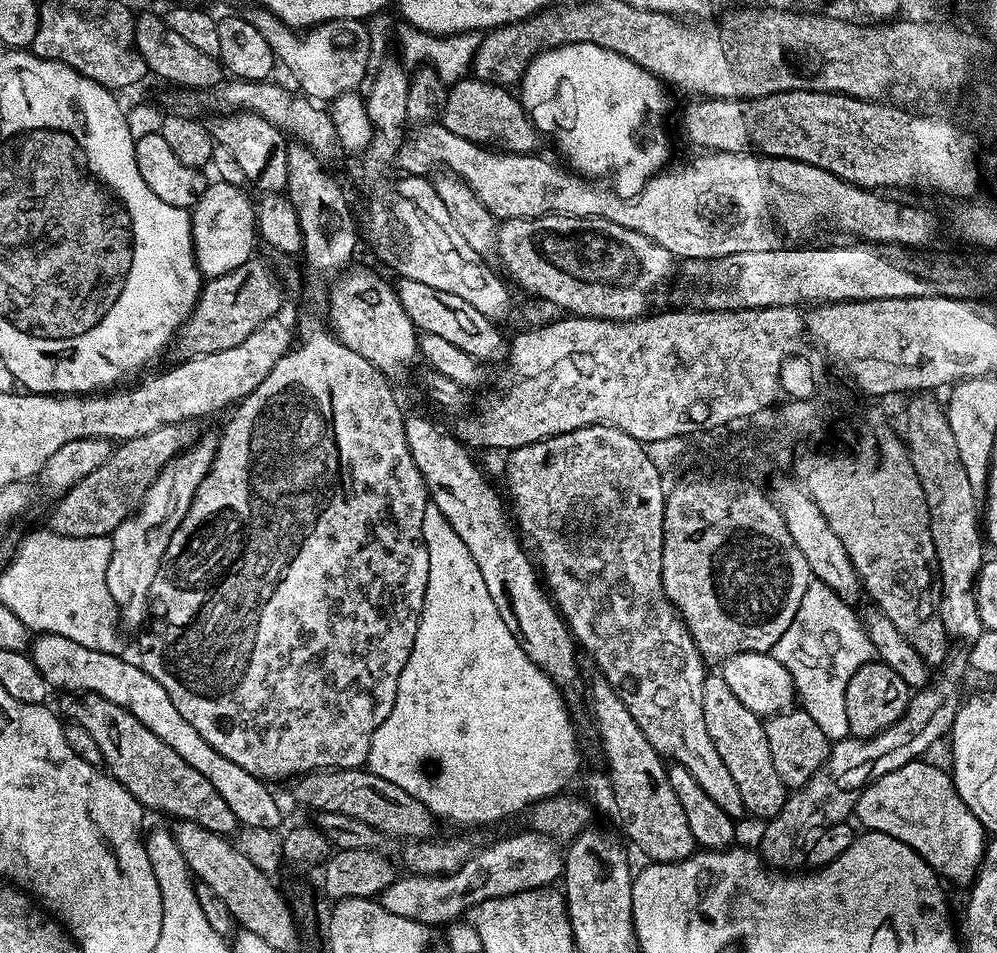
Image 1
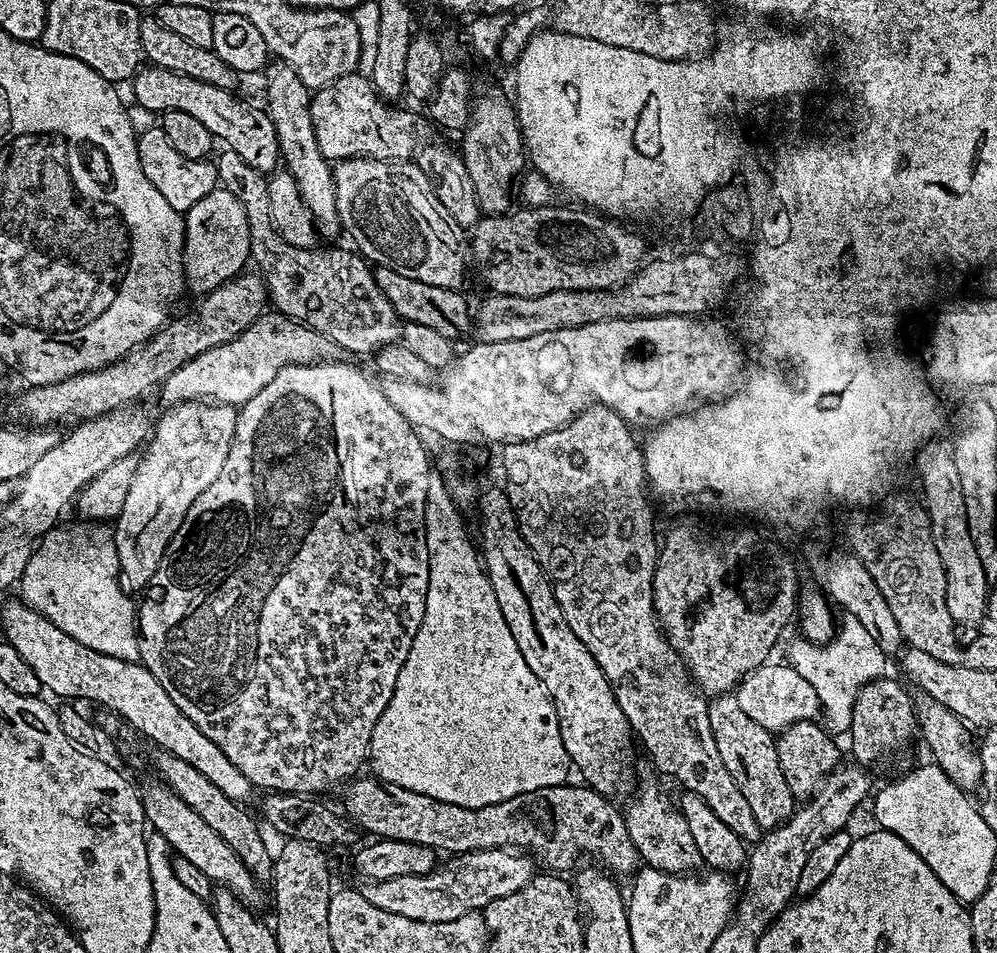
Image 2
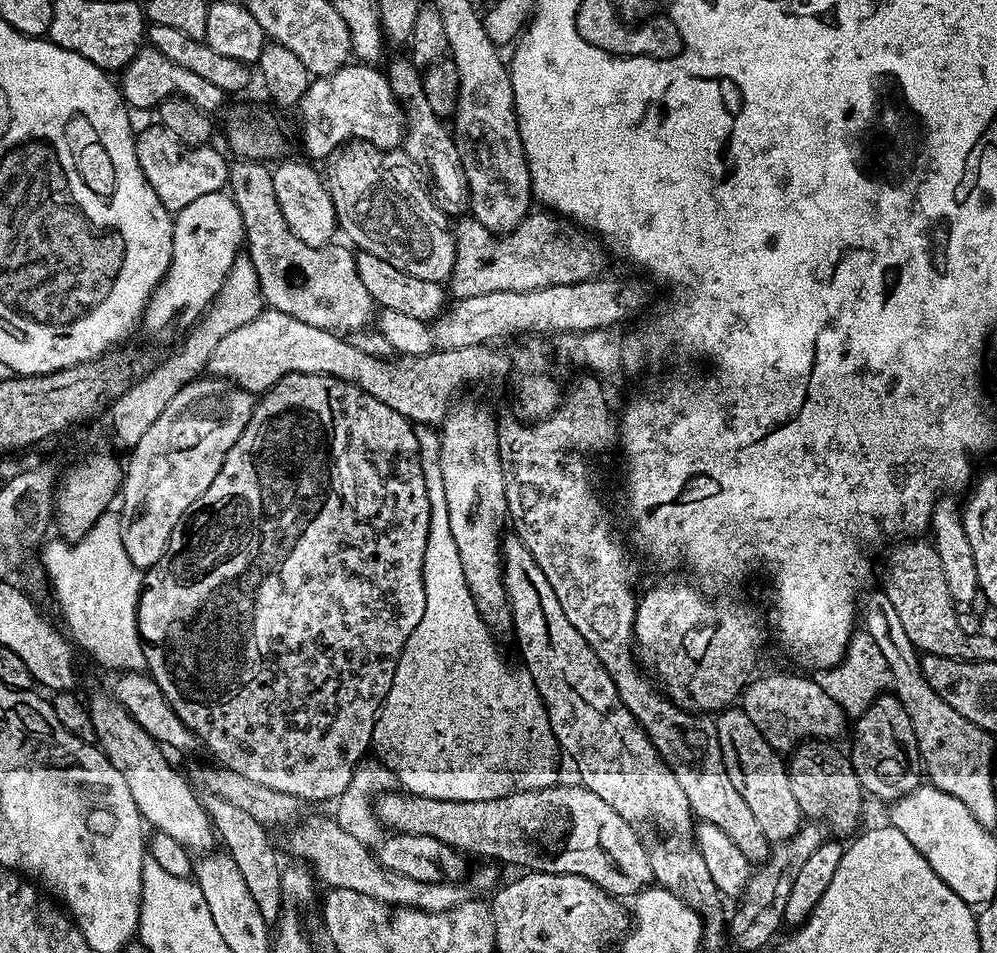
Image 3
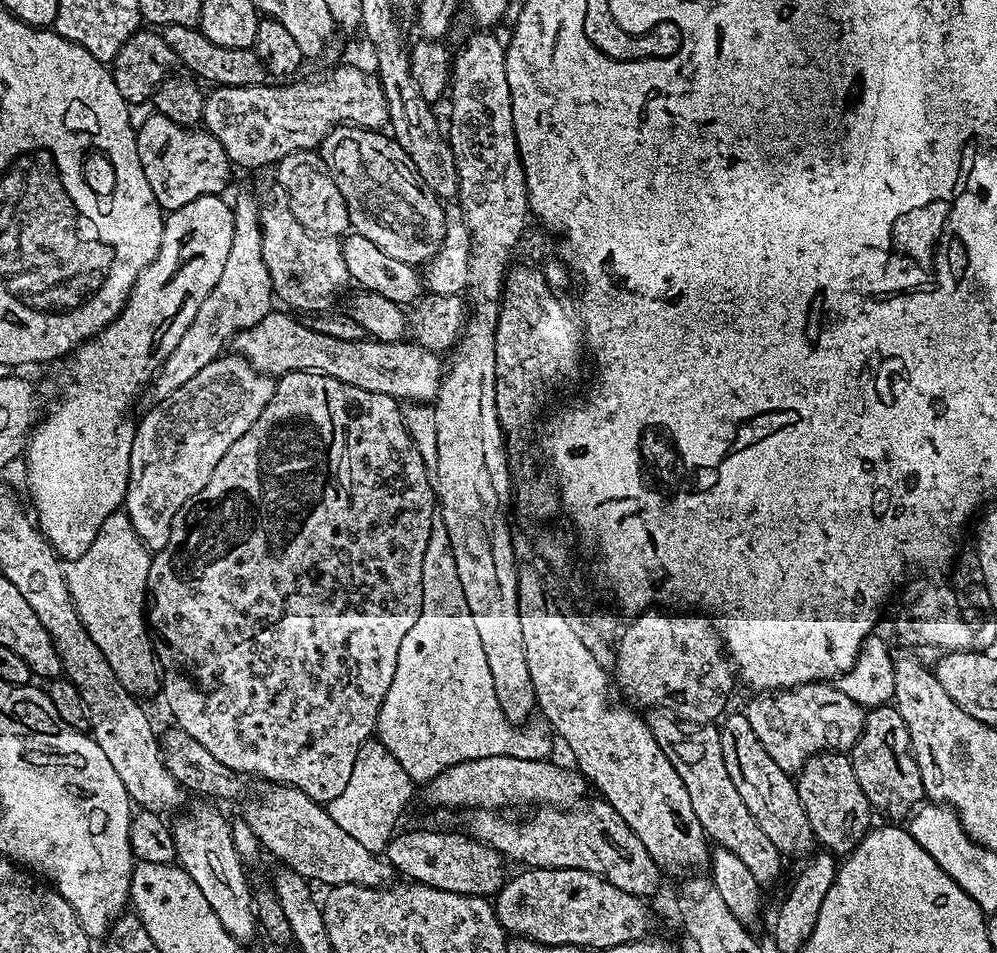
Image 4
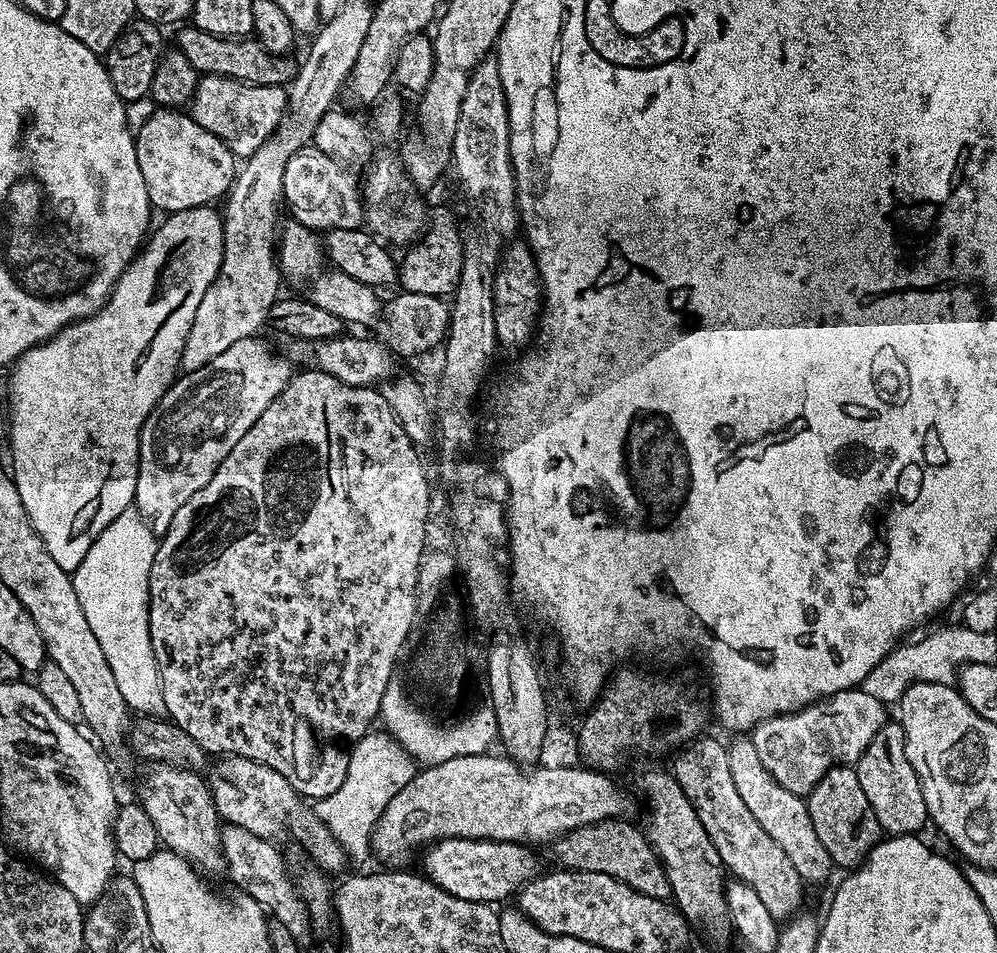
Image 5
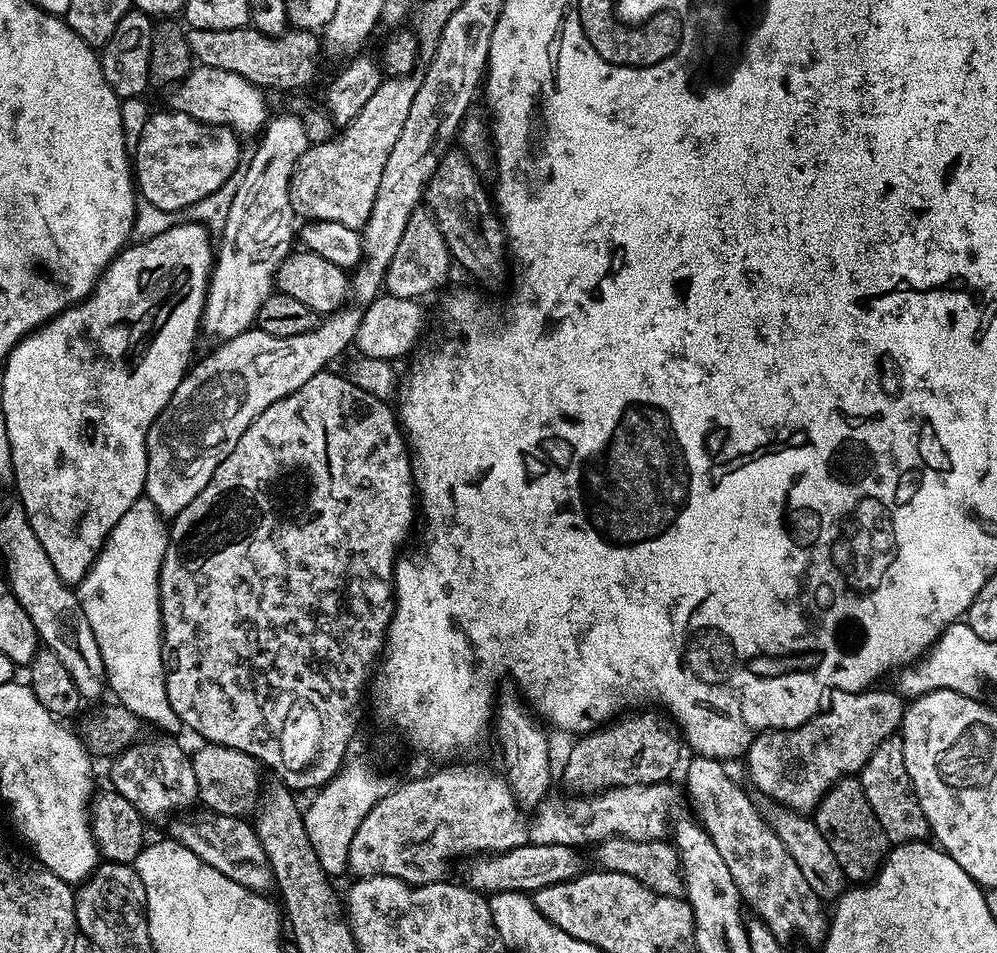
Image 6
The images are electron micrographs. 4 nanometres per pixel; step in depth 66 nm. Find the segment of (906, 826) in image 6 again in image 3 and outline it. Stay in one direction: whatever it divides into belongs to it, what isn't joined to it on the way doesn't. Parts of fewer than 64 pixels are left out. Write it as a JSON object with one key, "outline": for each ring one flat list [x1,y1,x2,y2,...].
{"outline":[[895,694,876,697,855,721,856,737,852,740,850,759,861,789,880,800,895,802,910,794,922,783,922,761,910,714]]}

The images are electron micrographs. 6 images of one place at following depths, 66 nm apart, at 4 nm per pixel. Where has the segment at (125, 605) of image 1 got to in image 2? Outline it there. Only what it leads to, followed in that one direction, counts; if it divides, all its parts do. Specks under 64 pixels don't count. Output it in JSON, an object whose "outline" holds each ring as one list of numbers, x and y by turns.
{"outline":[[191,400,185,404,173,404,165,412,168,413,157,424,155,421,154,427,151,429,150,439,143,449,143,452,145,451,144,457,141,455,136,461,134,482,130,482,130,491,126,494,126,502,122,502,122,510,114,521,114,539,116,541,116,553,118,554,118,566,120,567,120,584,124,587,124,591,129,594,136,594,139,588,140,591,147,589,150,578,154,578,154,570,158,570,158,566,164,557,164,551,170,546,182,518,186,518,186,514,190,510,190,506,194,506,198,494,202,494,202,490,206,490,206,486,210,486,210,482,214,482,214,478,218,478,222,465,226,463,226,454,230,454,230,442,234,438,234,430,236,429,237,409,230,404,214,404,203,400]]}

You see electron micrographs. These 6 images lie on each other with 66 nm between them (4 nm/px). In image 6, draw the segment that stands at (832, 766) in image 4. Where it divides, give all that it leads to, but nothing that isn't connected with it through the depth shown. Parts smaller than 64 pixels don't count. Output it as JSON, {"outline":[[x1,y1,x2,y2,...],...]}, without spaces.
{"outline":[[845,776,820,800,815,810,814,821,818,830,825,836,838,862,841,863,845,877,852,882,867,882,884,863,890,851,886,830,878,826,870,802,862,790,856,776]]}

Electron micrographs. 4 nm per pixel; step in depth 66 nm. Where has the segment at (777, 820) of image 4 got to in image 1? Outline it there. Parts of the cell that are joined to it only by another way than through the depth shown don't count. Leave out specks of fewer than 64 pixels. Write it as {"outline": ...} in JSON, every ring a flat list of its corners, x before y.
{"outline":[[710,674,705,677,702,686,702,718,705,719,706,730,710,733,719,757,726,763,726,768,737,783,745,811,763,820,769,820,779,814,787,800,788,789,774,769,763,719,738,701,723,675]]}

